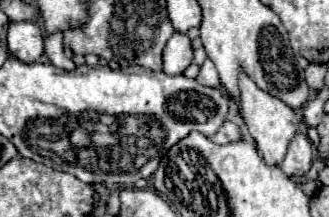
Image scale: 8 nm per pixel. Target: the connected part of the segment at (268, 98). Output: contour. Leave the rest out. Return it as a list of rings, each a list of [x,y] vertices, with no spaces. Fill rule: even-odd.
[[[240,69],[238,83],[240,83],[240,97],[236,99],[236,103],[238,103],[238,109],[240,109],[244,123],[248,125],[250,135],[254,137],[254,141],[258,145],[260,155],[264,157],[264,161],[268,165],[280,165],[284,155],[286,155],[288,143],[292,141],[292,137],[300,129],[300,117],[284,101],[278,101],[278,97],[258,89],[258,85],[246,75],[244,69]]]

